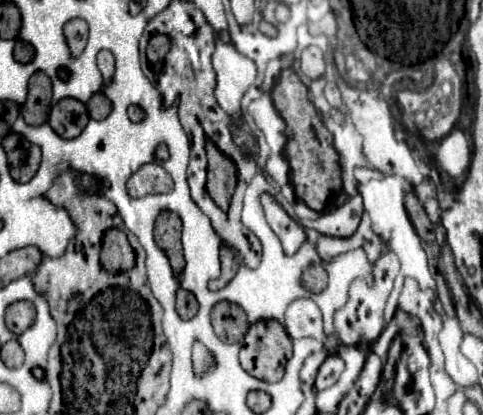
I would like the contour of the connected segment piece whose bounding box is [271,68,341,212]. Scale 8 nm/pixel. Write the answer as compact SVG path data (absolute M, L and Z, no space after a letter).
M289 68L281 70L271 90L271 100L287 124L285 156L291 166L291 184L295 196L303 200L311 210L321 212L325 210L327 202L341 190L341 168L339 168L339 156L331 142L333 136L319 120L315 106L307 100L305 84L299 80L299 76L293 70Z

